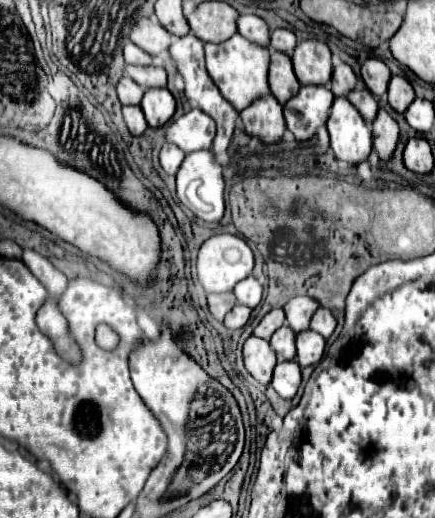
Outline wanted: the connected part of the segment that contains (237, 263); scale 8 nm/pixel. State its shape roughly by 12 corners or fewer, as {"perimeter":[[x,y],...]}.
{"perimeter":[[237,235],[209,237],[197,255],[205,293],[233,291],[253,271]]}

